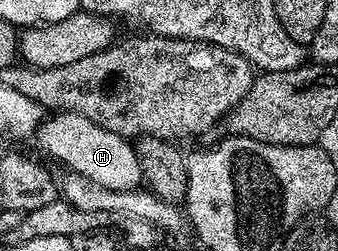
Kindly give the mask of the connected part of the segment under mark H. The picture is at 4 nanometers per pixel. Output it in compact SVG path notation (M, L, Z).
M58 109L47 114L38 126L37 139L44 154L59 159L73 174L88 177L104 189L132 191L142 183L138 152L131 140L96 125L96 121L88 121L80 113Z

